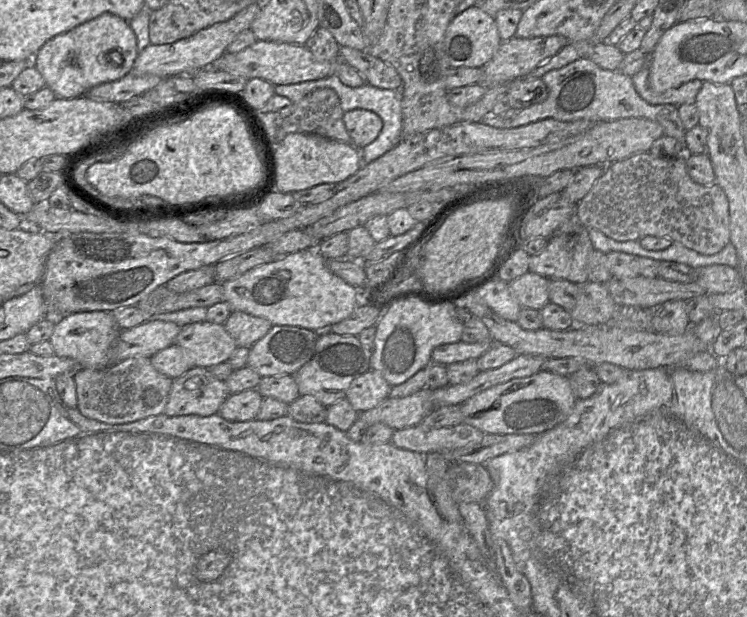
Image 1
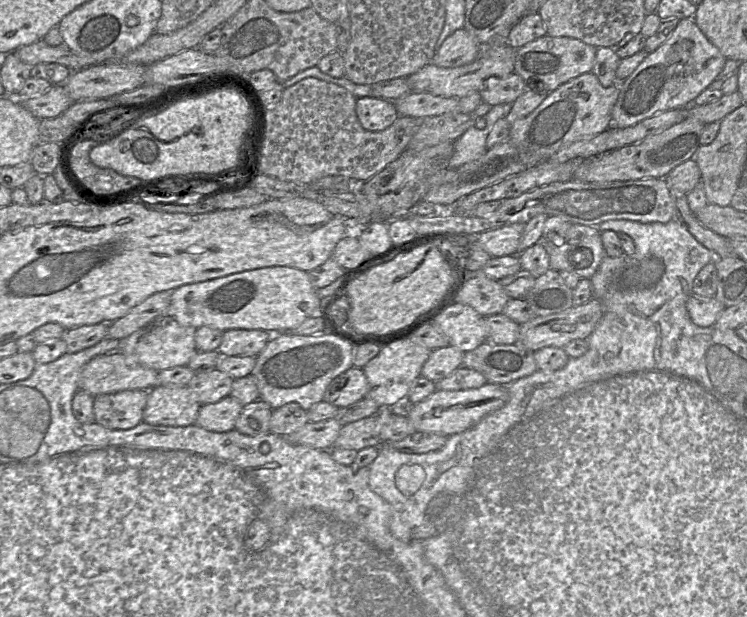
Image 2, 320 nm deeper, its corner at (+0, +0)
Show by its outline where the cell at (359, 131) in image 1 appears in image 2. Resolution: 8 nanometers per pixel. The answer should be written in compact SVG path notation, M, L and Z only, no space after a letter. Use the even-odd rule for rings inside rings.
M380 97L357 98L356 114L363 128L369 131L382 131L399 116L394 102Z

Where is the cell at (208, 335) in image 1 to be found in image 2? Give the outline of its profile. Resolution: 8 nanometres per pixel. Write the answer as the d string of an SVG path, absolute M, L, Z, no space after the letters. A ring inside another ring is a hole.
M176 320L155 321L130 336L119 340L118 350L139 364L157 372L176 366L187 366L198 352L195 343L196 329L182 326Z

